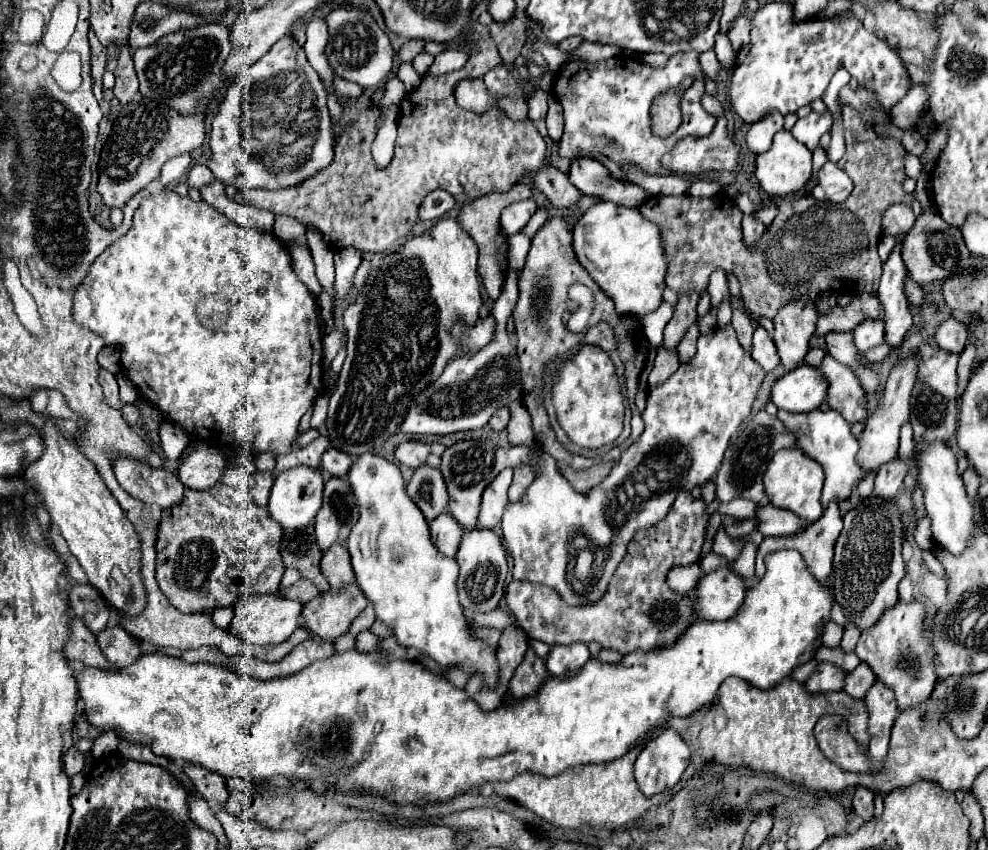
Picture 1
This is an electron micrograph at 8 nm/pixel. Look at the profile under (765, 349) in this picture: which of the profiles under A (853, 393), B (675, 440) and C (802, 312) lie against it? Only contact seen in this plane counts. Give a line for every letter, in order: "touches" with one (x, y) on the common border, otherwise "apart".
A: apart
B: touches (758, 363)
C: touches (777, 351)

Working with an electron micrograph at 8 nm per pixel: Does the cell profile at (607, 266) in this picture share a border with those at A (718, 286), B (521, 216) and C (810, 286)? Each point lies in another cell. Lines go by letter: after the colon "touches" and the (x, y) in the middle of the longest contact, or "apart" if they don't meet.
A: apart
B: apart
C: touches (662, 242)

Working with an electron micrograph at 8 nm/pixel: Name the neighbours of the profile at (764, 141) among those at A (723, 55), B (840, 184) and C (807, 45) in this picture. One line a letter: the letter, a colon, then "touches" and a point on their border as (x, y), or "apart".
A: apart
B: apart
C: touches (767, 115)

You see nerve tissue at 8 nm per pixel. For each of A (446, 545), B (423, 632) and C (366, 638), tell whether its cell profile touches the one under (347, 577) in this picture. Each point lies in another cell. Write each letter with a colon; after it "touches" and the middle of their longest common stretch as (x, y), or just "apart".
A: apart
B: touches (350, 563)
C: apart

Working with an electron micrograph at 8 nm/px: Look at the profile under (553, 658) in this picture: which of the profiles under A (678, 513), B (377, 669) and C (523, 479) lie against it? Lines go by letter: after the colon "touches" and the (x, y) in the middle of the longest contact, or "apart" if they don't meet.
A: touches (570, 643)
B: touches (571, 672)
C: apart

